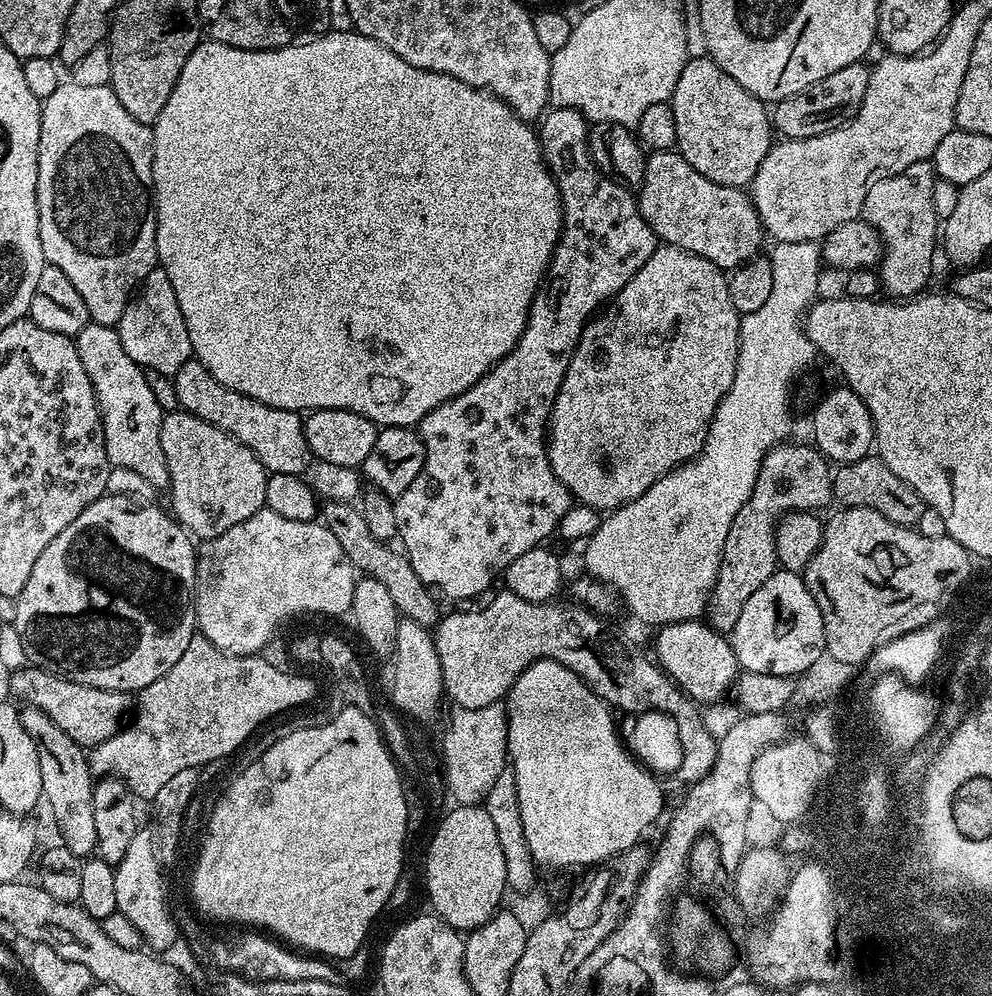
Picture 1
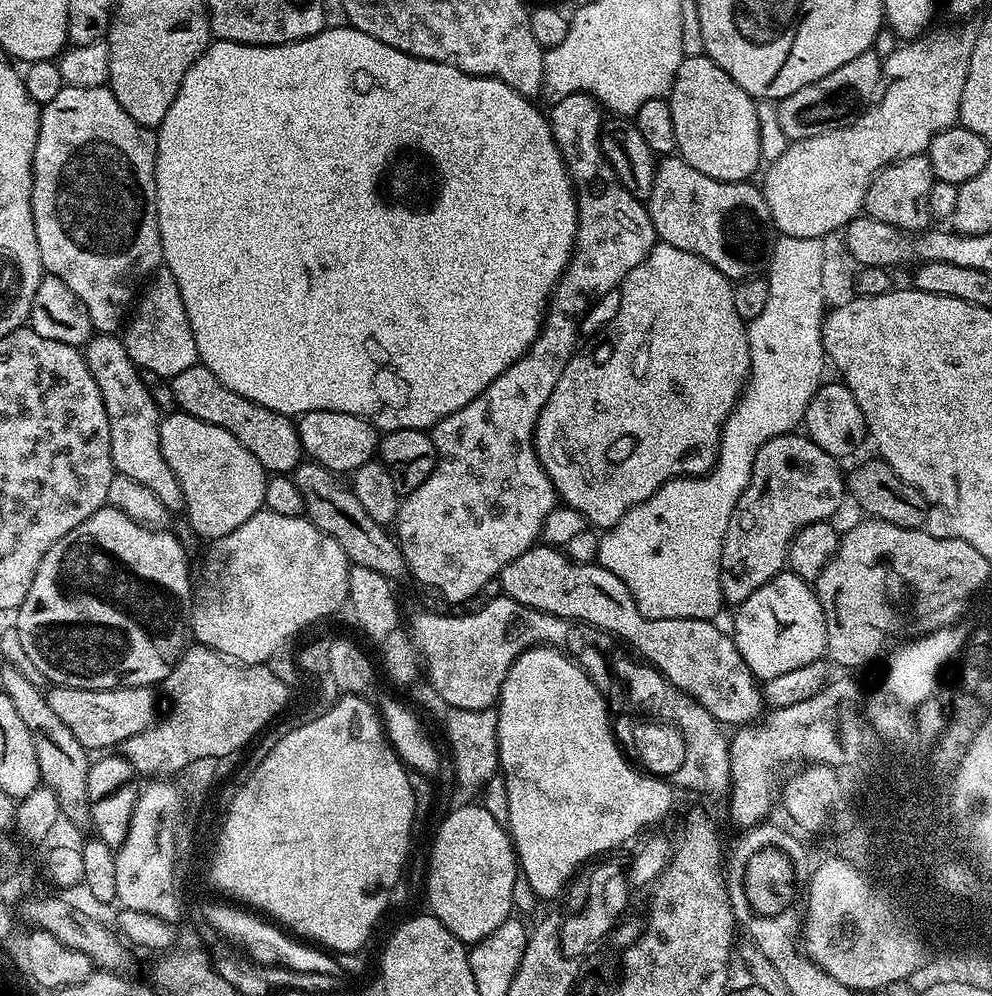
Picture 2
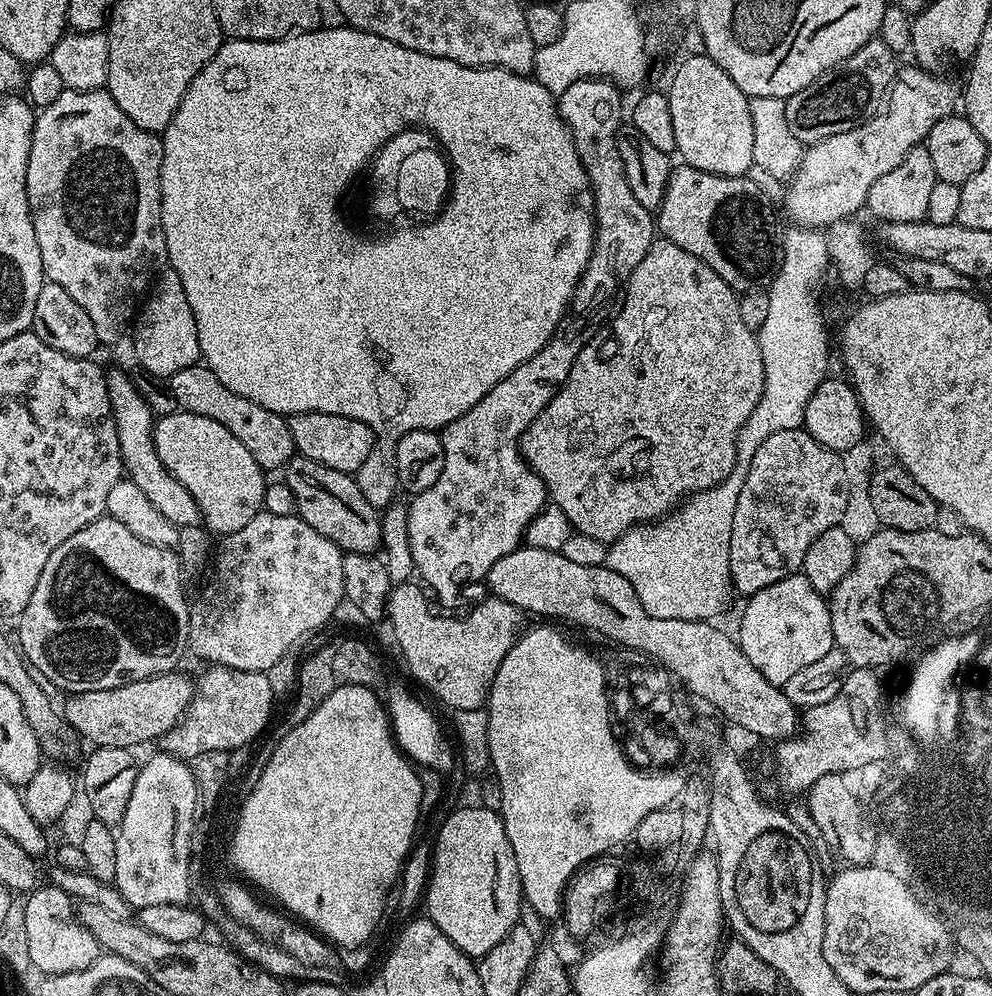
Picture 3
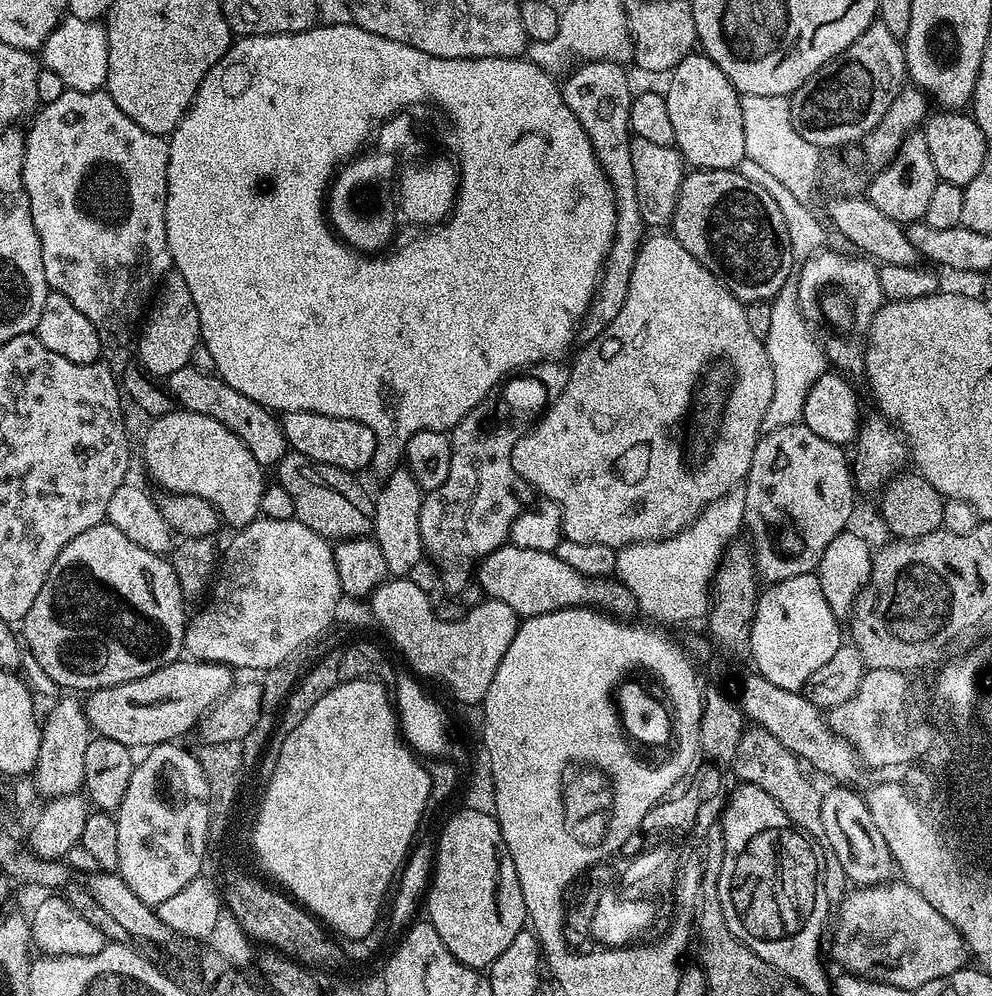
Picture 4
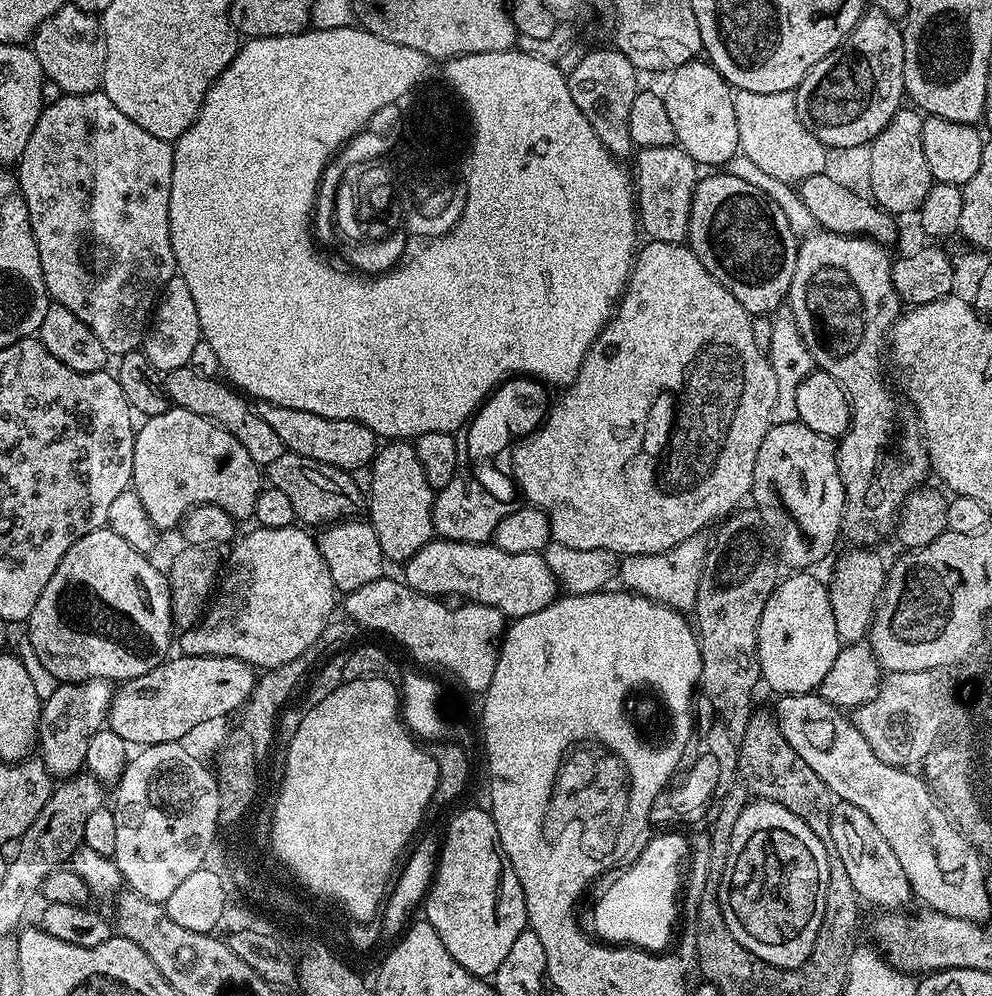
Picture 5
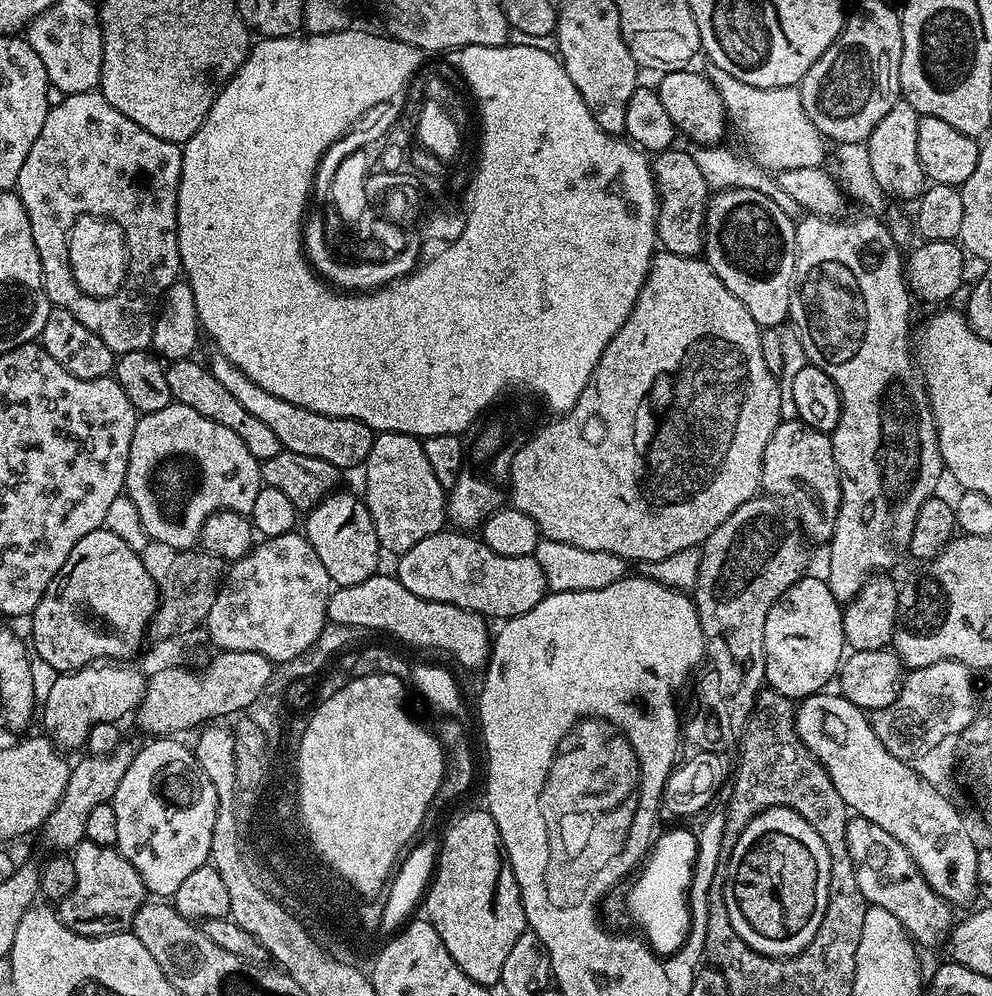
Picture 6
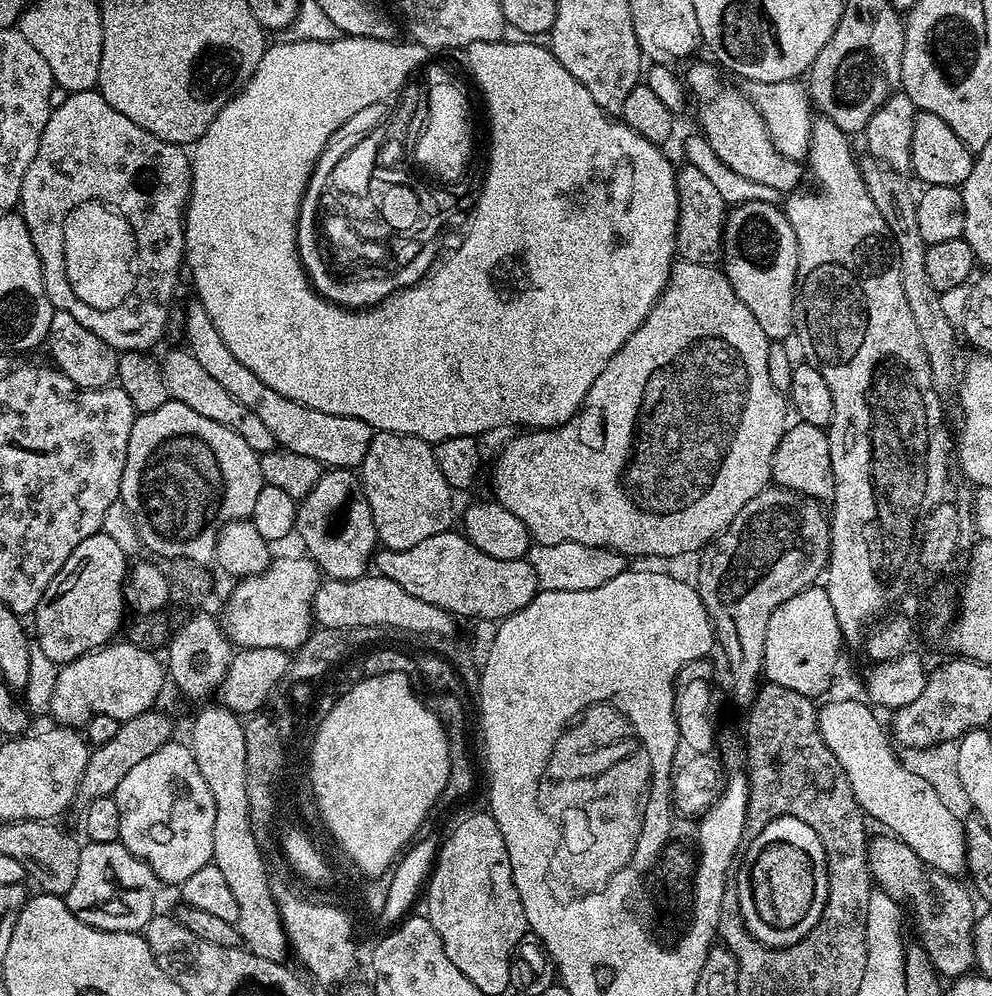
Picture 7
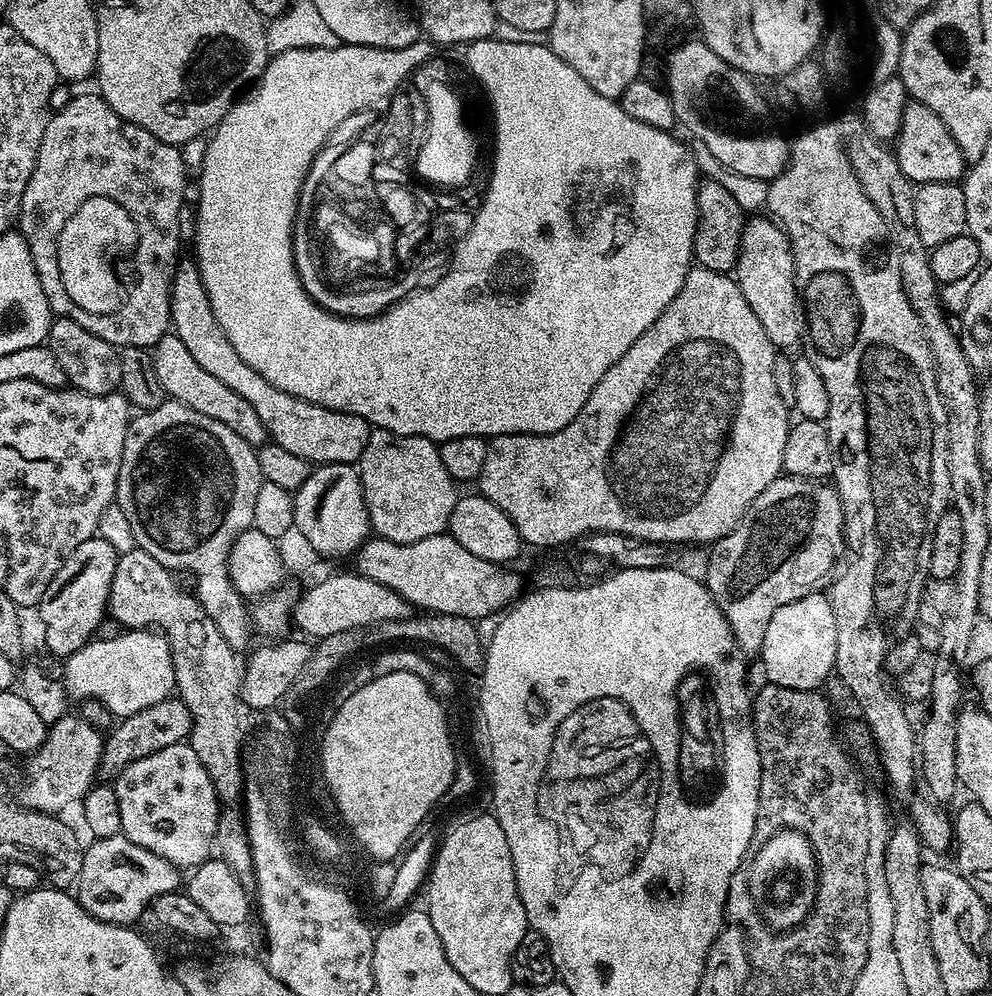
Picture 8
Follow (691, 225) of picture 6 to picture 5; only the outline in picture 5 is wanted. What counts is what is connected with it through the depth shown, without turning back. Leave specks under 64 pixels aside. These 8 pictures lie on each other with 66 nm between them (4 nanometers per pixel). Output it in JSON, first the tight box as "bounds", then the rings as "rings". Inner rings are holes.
{"bounds":[634,144,698,244],"rings":[[[676,144],[650,146],[635,153],[634,187],[638,199],[638,224],[648,240],[684,244],[688,238],[690,206],[698,179],[698,165]]]}

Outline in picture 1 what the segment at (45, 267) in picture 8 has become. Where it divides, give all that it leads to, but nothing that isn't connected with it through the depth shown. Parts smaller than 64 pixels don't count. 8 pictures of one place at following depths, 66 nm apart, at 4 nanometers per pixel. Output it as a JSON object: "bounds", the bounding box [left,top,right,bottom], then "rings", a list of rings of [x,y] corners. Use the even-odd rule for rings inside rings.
{"bounds":[36,82,157,326],"rings":[[[61,82],[58,90],[54,90],[54,94],[50,94],[50,98],[46,98],[40,105],[40,137],[38,138],[38,186],[36,187],[36,201],[38,202],[38,222],[40,223],[40,237],[42,238],[42,254],[45,261],[54,266],[58,266],[58,270],[62,270],[62,274],[66,274],[66,278],[70,278],[74,290],[78,290],[78,294],[82,294],[82,302],[86,302],[86,310],[88,311],[88,319],[91,323],[101,324],[102,326],[119,325],[122,314],[126,310],[128,301],[132,299],[134,293],[139,289],[140,283],[146,278],[146,274],[150,274],[150,270],[157,267],[156,258],[156,209],[152,203],[152,151],[154,150],[154,138],[152,137],[152,129],[149,125],[138,122],[138,118],[123,108],[122,102],[118,102],[118,94],[114,94],[111,86],[78,86],[71,82]]]}

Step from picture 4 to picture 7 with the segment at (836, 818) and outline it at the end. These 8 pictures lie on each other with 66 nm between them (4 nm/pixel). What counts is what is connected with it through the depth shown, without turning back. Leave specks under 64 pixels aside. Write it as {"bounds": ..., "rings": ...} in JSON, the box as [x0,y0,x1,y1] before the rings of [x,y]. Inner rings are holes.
{"bounds":[867,835,974,978],"rings":[[[873,835],[867,841],[868,870],[872,873],[875,887],[896,901],[908,900],[913,914],[916,915],[916,924],[920,927],[919,943],[927,950],[930,962],[941,977],[955,978],[965,975],[973,967],[974,953],[970,939],[970,924],[964,921],[964,916],[960,912],[971,906],[973,897],[956,896],[951,900],[948,912],[940,912],[936,896],[932,893],[932,884],[928,881],[929,869],[920,861],[918,854],[914,854],[910,846],[906,846],[895,836],[880,835],[884,836]]]}

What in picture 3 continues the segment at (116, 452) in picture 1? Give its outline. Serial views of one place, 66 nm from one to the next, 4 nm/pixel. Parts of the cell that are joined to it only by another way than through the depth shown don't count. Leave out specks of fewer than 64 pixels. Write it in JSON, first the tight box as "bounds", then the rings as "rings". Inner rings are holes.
{"bounds":[107,371,200,528],"rings":[[[109,371],[107,377],[110,406],[118,430],[120,458],[124,463],[127,479],[132,480],[134,486],[142,490],[142,494],[146,494],[149,502],[166,517],[166,522],[170,522],[175,528],[200,524],[198,502],[194,502],[190,490],[186,490],[186,486],[182,486],[178,478],[171,476],[166,466],[162,466],[162,458],[158,458],[152,437],[154,413],[150,406],[146,406],[142,394],[138,394],[131,375],[127,371],[125,373]]]}

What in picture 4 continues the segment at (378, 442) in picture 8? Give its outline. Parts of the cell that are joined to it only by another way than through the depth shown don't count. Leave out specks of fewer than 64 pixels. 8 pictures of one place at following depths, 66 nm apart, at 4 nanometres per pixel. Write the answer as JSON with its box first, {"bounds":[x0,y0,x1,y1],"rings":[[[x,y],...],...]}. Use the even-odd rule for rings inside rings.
{"bounds":[371,467,425,578],"rings":[[[397,467],[390,475],[383,477],[384,485],[380,493],[375,493],[374,526],[371,535],[376,541],[378,550],[382,550],[382,559],[386,561],[389,577],[408,578],[412,571],[425,559],[420,533],[420,507],[424,501],[418,482],[407,467]]]}

